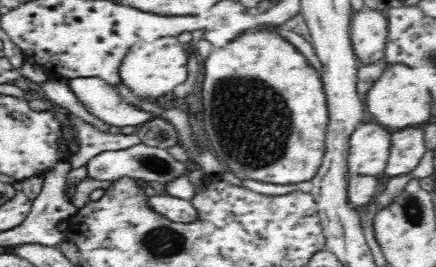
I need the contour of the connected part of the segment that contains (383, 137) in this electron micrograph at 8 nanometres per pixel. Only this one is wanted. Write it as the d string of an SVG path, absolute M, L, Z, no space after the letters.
M361 122L349 135L347 178L381 175L389 158L390 136L381 124Z

